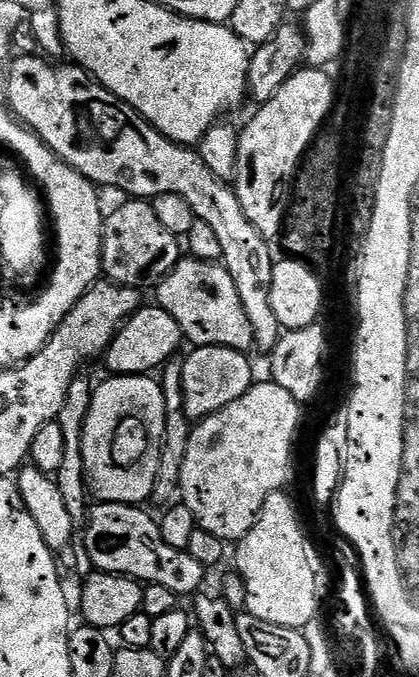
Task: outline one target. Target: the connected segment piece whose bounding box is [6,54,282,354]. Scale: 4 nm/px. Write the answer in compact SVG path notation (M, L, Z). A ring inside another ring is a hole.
M35 55L20 56L7 65L9 68L6 104L13 117L29 132L34 133L55 156L65 160L71 168L81 172L90 183L101 189L117 188L120 192L128 192L124 194L132 198L155 198L162 194L178 194L178 198L186 198L196 218L206 222L206 226L211 226L220 241L224 255L222 263L230 278L234 278L234 286L238 286L238 298L242 298L242 310L246 310L246 318L250 318L250 326L254 330L255 347L261 348L264 354L271 353L282 335L278 318L274 318L274 310L270 306L273 245L252 225L250 218L246 218L242 202L238 202L236 197L235 187L210 174L210 166L202 162L195 147L176 144L170 138L163 136L155 126L149 124L143 116L139 116L125 100L118 99L110 89L97 84L83 68L72 62L67 62L68 64L49 62L43 55Z

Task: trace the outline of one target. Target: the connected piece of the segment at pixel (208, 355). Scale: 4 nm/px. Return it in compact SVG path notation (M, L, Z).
M196 346L191 349L188 360L184 364L184 409L189 421L199 422L212 416L218 410L230 406L254 383L252 377L252 364L249 357L242 352L236 352L233 348L219 348L218 346Z

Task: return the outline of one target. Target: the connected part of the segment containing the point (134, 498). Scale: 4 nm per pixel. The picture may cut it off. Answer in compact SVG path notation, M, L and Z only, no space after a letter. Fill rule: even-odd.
M148 374L139 376L117 376L105 384L95 385L88 417L84 423L84 471L91 491L100 495L106 504L143 505L152 500L152 491L158 478L160 451L164 445L166 426L166 402L159 379Z

